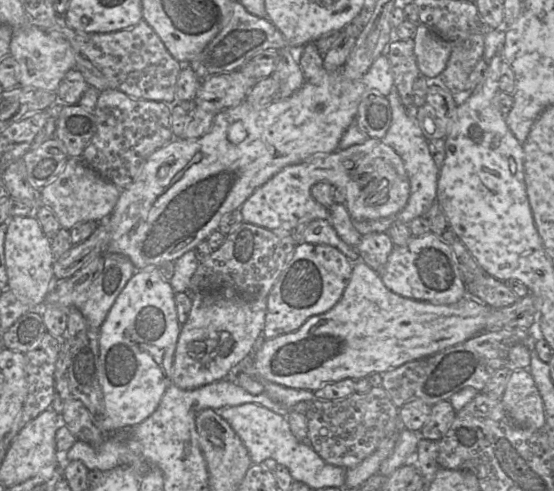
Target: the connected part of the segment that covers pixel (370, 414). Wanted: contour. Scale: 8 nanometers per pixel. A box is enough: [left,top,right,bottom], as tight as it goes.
[305,385,399,469]

